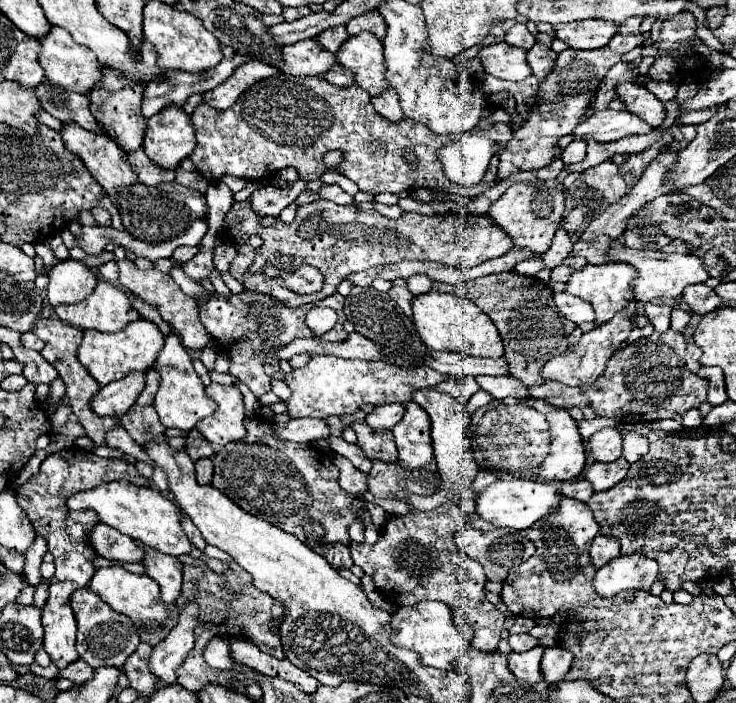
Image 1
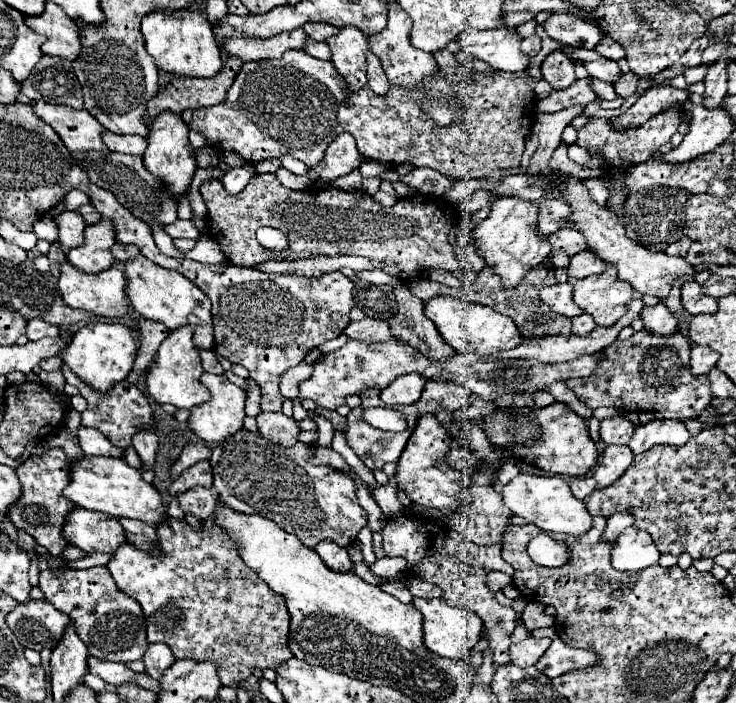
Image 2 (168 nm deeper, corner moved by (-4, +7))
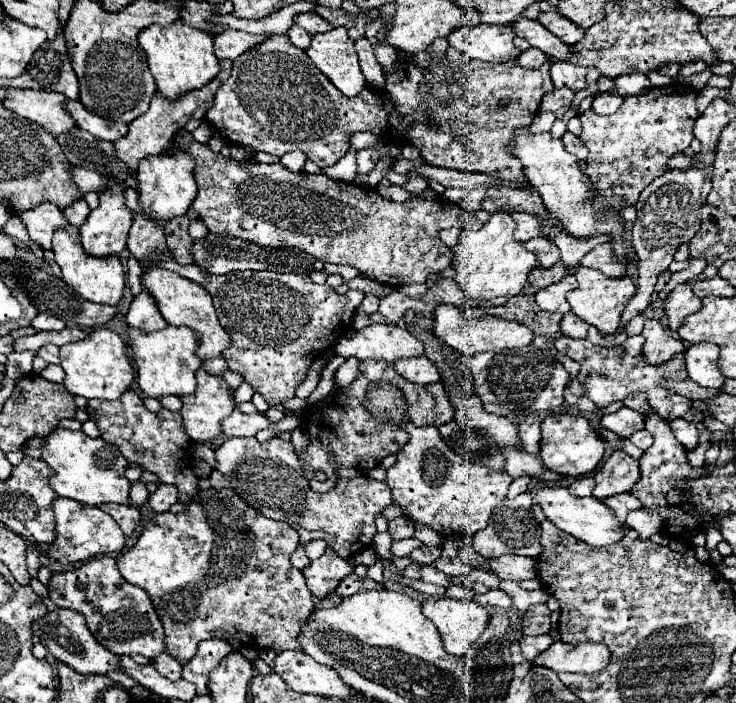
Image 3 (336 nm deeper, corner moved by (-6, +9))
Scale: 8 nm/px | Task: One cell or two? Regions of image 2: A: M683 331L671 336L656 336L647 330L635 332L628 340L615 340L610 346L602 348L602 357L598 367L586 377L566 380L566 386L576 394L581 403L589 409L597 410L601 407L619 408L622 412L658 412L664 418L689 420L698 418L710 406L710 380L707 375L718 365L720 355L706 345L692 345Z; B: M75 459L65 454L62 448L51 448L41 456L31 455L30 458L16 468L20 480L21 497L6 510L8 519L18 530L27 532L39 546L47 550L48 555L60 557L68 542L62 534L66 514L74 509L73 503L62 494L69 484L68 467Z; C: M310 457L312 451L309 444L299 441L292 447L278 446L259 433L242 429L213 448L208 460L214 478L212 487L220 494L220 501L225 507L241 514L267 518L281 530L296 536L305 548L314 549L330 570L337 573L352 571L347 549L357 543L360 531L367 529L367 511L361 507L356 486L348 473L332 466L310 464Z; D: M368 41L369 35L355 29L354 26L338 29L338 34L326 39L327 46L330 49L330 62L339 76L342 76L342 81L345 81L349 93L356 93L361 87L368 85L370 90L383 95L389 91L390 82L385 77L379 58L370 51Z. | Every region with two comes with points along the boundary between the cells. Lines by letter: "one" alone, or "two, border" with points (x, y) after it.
A: two, border (692, 345), (689, 350), (688, 370), (694, 376), (706, 376)
B: one
C: two, border (314, 548), (319, 541), (328, 540), (334, 541), (346, 549)
D: two, border (369, 51), (365, 53), (367, 84)

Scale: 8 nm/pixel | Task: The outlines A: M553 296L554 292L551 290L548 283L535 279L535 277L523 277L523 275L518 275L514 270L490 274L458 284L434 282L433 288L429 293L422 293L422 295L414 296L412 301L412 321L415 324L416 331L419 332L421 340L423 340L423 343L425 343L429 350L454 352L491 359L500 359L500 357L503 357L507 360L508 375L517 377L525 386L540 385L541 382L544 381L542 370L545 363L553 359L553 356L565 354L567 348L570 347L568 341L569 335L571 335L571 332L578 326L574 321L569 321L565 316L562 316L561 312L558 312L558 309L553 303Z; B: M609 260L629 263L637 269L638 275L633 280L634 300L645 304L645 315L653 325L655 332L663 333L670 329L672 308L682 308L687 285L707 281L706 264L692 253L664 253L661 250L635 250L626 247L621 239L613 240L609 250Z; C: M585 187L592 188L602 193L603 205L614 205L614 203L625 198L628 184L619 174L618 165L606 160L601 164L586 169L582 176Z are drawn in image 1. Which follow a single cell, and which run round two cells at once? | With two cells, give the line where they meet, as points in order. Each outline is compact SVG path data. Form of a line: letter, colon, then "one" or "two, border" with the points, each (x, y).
A: two, border (432, 290), (449, 292), (472, 300), (496, 327), (503, 347), (502, 356)
B: two, border (644, 303), (648, 300), (659, 299), (672, 307)
C: one

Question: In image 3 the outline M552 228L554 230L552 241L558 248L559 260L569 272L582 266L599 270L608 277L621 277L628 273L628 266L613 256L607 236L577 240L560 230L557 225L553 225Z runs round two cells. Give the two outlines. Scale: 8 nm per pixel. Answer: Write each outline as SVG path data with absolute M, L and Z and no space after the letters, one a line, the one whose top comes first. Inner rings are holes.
M553 225L552 228L554 230L552 241L558 248L559 260L563 262L569 272L578 267L578 263L581 262L580 260L583 256L588 254L593 248L596 248L599 244L609 242L607 236L597 236L597 238L591 238L591 240L577 240L560 230L557 225Z
M608 243L599 244L585 254L580 261L578 266L599 270L608 277L621 277L628 273L628 266L613 256Z

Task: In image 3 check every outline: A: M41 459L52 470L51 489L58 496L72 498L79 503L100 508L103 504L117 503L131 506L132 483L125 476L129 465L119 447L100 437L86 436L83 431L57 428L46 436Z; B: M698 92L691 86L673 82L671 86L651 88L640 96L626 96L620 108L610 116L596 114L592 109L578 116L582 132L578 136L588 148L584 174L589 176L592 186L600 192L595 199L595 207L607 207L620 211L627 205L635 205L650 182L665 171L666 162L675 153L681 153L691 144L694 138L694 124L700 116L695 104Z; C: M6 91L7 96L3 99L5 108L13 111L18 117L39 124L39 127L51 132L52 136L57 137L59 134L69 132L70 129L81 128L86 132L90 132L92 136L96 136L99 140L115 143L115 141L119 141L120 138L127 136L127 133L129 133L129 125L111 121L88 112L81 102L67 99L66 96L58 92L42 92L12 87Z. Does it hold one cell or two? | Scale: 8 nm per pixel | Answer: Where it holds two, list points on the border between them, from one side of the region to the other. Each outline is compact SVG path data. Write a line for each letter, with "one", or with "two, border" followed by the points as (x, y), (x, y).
A: one
B: one
C: two, border (68, 99), (65, 102), (65, 109), (78, 127)

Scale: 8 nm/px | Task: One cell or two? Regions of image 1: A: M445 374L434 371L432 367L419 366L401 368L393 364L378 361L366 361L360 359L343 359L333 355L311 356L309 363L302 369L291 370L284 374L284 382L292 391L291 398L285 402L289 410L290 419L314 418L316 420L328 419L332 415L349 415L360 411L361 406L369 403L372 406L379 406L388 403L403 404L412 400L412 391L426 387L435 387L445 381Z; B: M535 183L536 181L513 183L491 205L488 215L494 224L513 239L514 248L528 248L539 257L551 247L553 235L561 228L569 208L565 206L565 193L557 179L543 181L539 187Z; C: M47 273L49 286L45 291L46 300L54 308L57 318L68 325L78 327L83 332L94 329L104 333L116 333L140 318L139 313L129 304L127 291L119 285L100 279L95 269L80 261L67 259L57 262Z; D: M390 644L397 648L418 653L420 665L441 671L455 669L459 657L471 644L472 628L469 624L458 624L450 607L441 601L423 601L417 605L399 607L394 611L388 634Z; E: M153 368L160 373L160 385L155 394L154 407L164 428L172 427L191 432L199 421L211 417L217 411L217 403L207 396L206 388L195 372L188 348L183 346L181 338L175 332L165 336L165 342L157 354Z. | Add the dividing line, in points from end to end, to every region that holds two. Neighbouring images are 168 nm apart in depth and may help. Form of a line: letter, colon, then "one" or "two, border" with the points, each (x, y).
A: one
B: one
C: two, border (101, 279), (94, 286), (92, 292), (78, 302), (58, 304), (54, 308)
D: one
E: one

